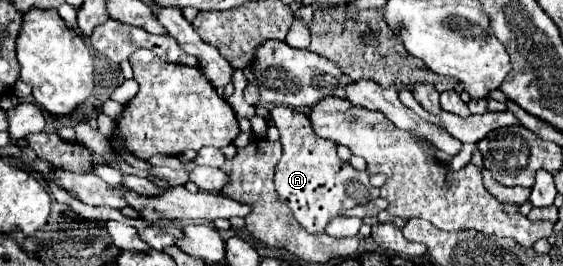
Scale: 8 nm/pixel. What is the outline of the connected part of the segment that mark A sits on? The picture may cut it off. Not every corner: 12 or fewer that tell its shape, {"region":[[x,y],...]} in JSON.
{"region":[[276,106],[276,192],[306,232],[378,198],[304,112]]}

